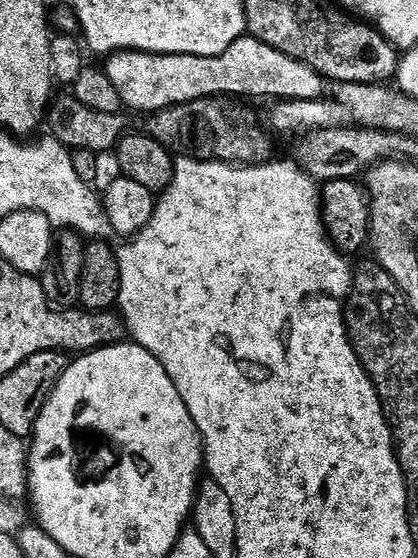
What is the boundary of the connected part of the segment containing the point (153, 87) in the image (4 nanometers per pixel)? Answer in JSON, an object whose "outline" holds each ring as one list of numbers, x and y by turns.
{"outline":[[249,36,237,38,229,48,224,48,216,56,196,56,195,54,148,54,139,50,118,50,105,59,104,69,108,80,120,92,120,100,127,111,139,110,142,116,149,116,158,110,173,106,183,106,201,98,221,98,250,100,246,98,274,98,278,102,317,102,328,87,327,79,320,76,306,64,276,52,268,44]]}

